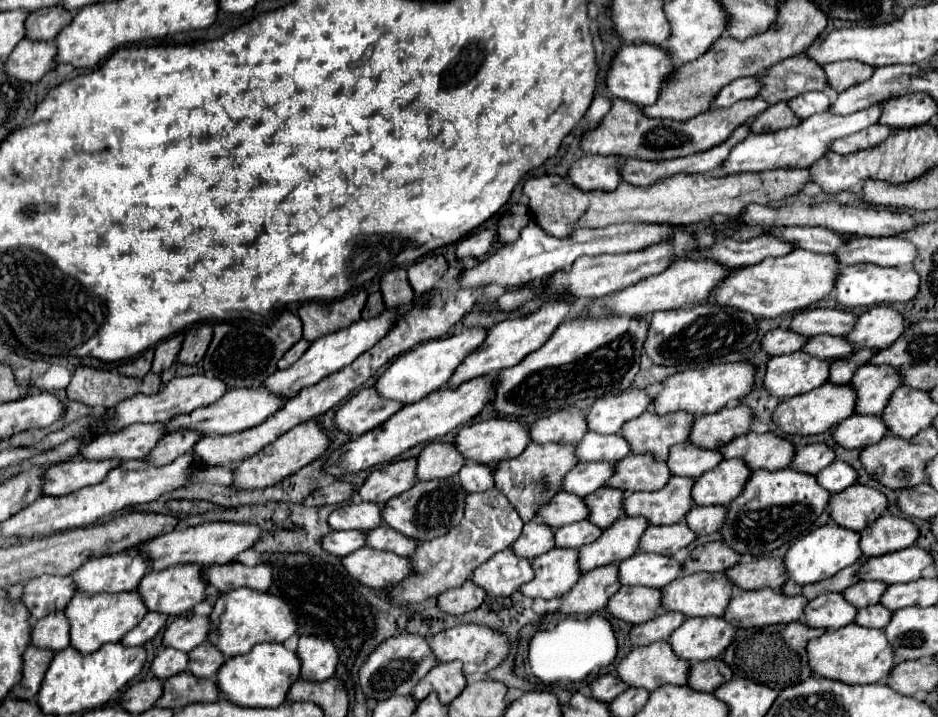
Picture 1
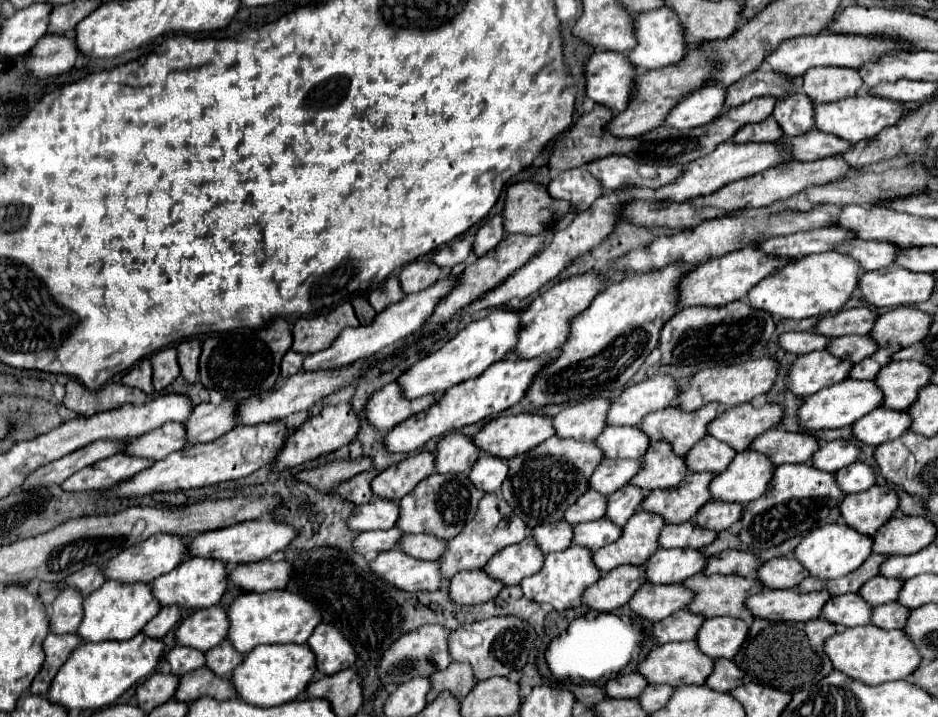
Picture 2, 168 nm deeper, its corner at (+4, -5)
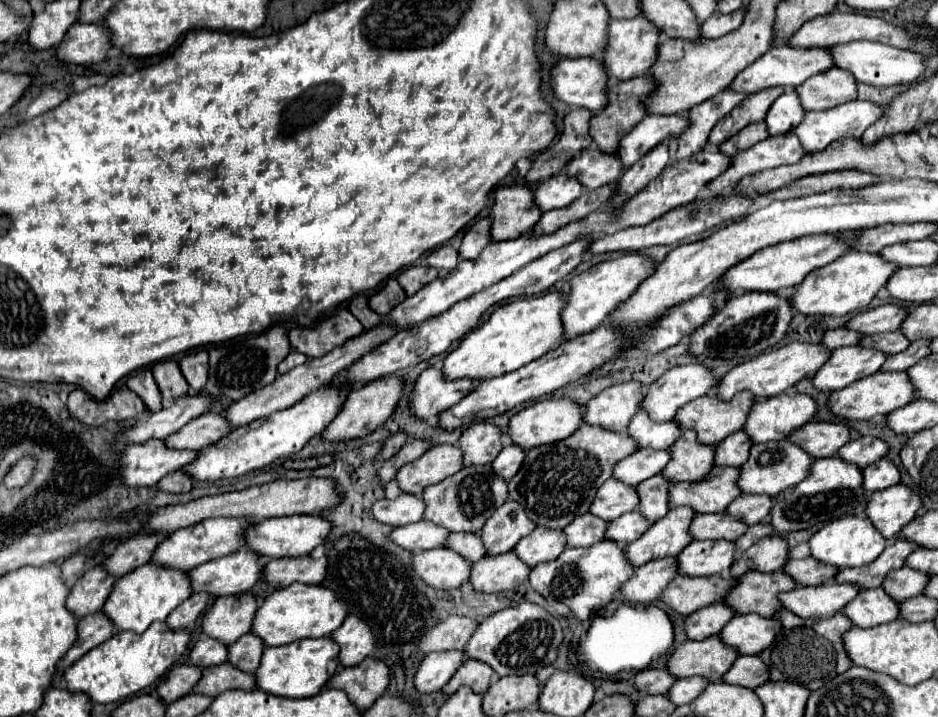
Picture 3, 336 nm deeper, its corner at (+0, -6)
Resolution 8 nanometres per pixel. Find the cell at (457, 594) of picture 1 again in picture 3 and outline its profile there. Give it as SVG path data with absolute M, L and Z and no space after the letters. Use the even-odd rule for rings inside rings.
M514 552L486 556L482 562L472 566L470 582L478 592L504 592L518 588L528 576L532 568L524 564Z

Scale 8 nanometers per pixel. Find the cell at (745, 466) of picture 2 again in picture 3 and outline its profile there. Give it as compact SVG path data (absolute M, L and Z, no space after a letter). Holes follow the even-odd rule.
M780 440L780 442L766 442L766 444L754 444L750 458L744 466L740 466L742 474L738 478L738 486L746 494L768 494L776 498L782 490L796 486L802 482L814 464L814 456L810 456L804 448L792 444L790 440Z

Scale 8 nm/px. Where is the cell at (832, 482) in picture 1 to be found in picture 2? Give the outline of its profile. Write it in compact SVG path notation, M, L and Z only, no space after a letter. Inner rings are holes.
M856 461L848 467L838 469L834 473L834 479L842 493L860 493L876 483L876 473L868 465Z

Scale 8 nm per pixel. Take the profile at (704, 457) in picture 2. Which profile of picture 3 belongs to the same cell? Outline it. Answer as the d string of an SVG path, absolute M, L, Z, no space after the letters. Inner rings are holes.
M738 430L720 444L716 444L716 464L742 466L750 456L750 448L752 448L752 440L744 430Z

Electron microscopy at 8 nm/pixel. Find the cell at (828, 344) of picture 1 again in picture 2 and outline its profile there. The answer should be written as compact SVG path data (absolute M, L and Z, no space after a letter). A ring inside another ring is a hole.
M846 335L846 337L838 337L838 339L830 339L830 343L826 345L826 351L832 353L834 357L850 359L854 363L858 363L864 357L868 357L870 353L874 353L874 349L878 349L878 347L874 345L874 341L868 335L866 337Z

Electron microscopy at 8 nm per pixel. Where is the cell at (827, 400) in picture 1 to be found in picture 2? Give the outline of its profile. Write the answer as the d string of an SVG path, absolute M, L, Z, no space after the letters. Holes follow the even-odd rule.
M844 379L832 387L824 387L818 393L810 395L804 399L804 403L798 407L798 423L804 431L816 433L822 429L836 429L836 427L846 427L854 425L860 417L870 413L882 403L882 393L872 381L854 381L854 379Z

